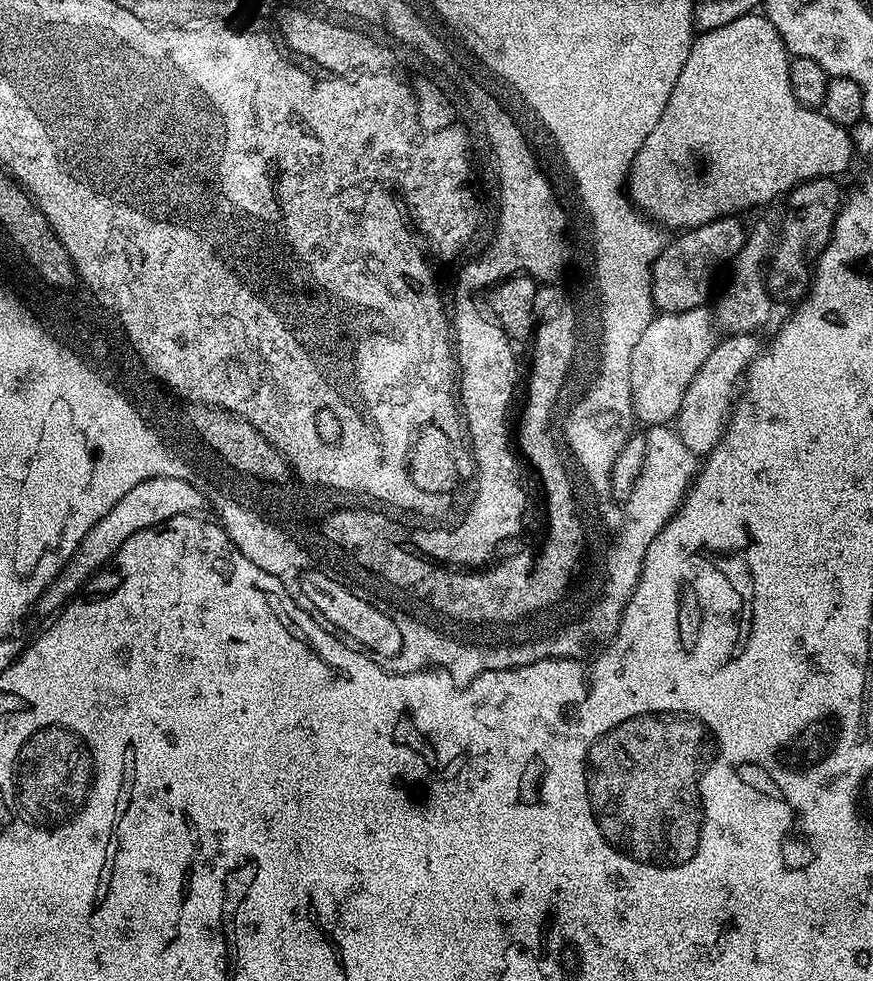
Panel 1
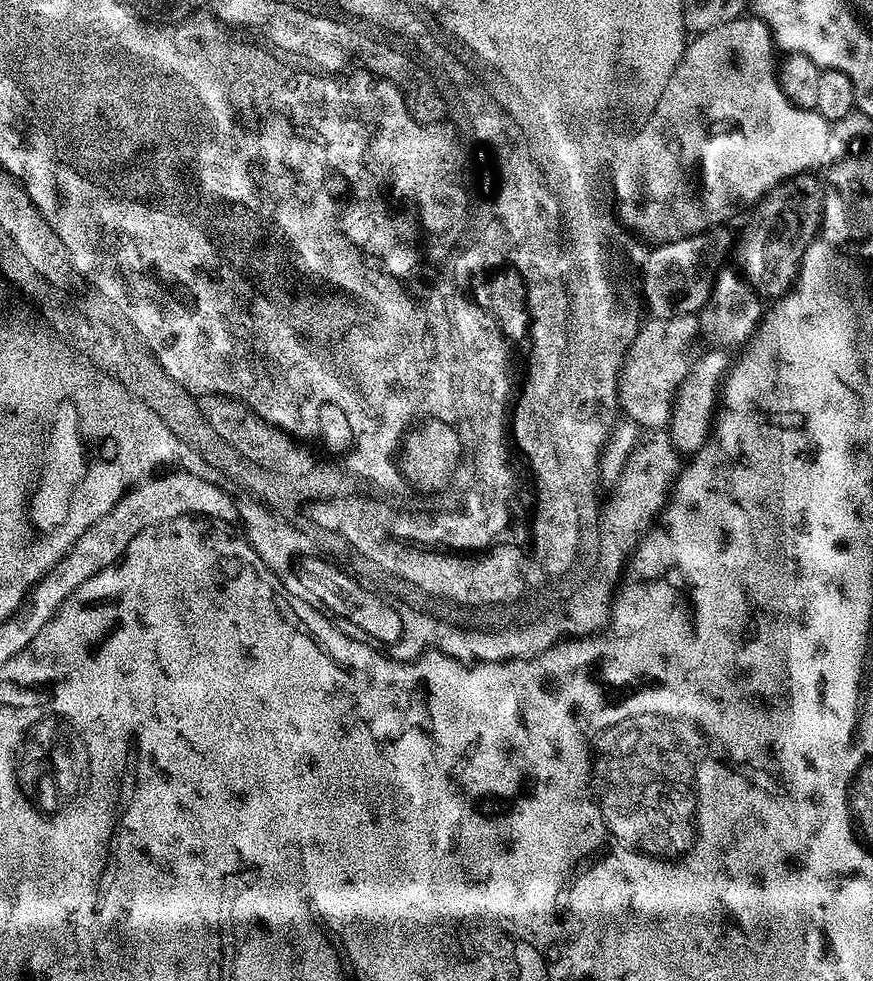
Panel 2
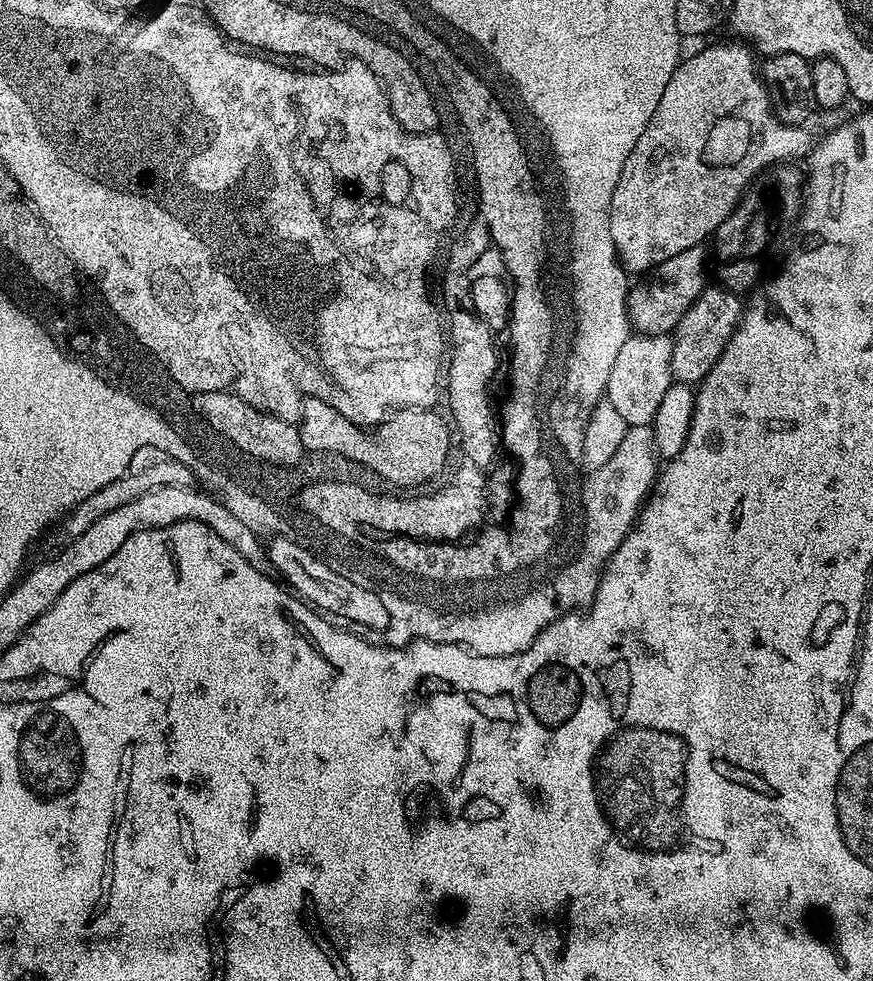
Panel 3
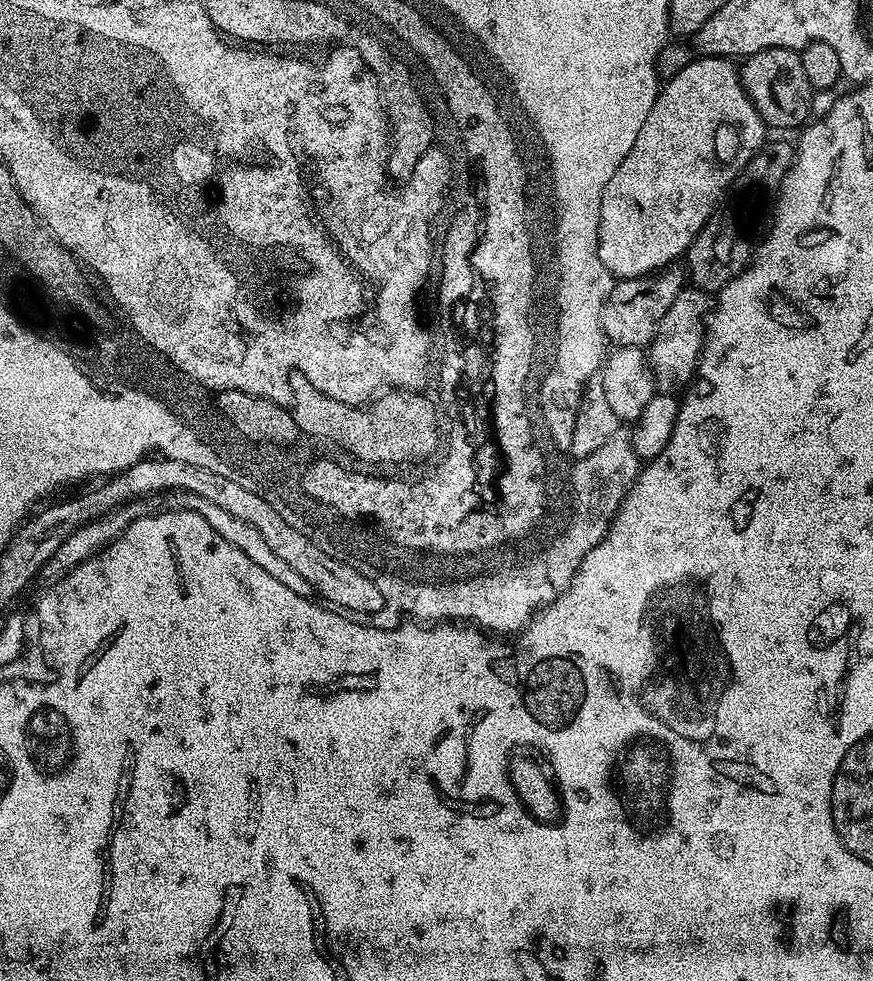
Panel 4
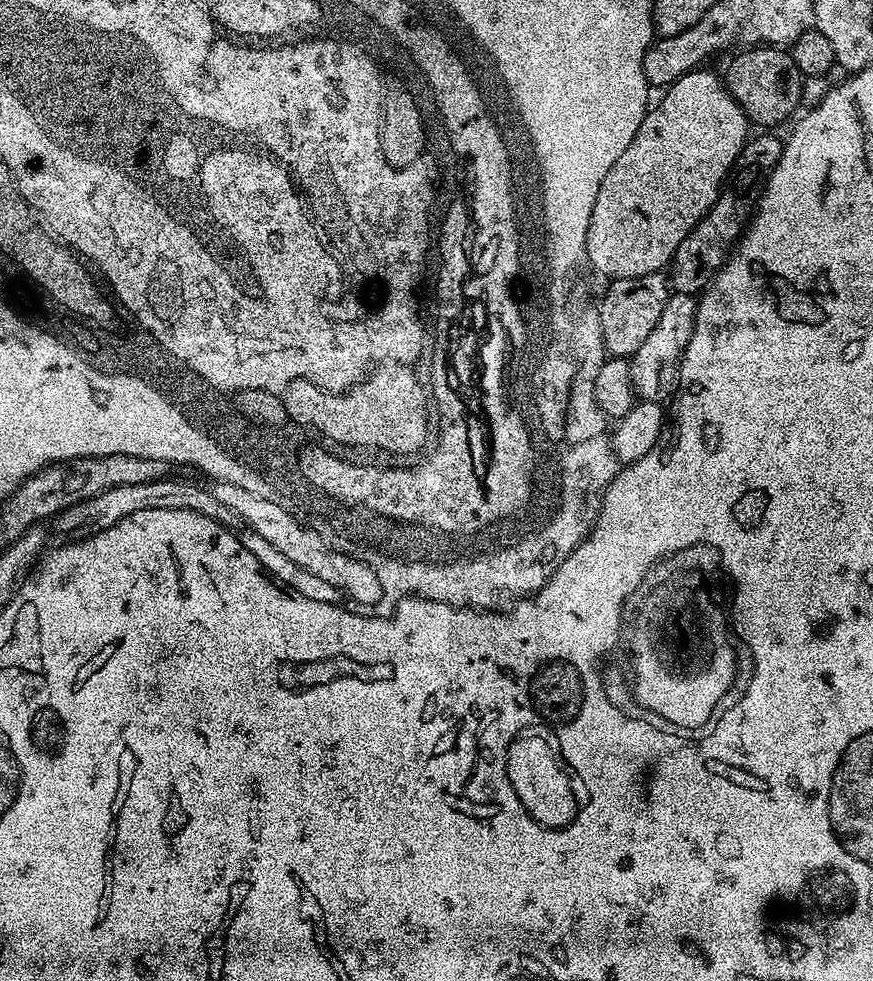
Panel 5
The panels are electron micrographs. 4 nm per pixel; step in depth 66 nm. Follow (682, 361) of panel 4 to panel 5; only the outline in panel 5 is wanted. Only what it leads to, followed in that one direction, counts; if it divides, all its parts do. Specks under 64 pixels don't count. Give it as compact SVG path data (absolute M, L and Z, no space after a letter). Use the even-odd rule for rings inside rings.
M672 292L666 306L662 306L662 318L658 318L658 326L650 330L642 346L639 346L637 352L630 357L628 368L632 390L640 400L663 405L673 395L680 379L680 360L696 325L696 301L697 297Z

